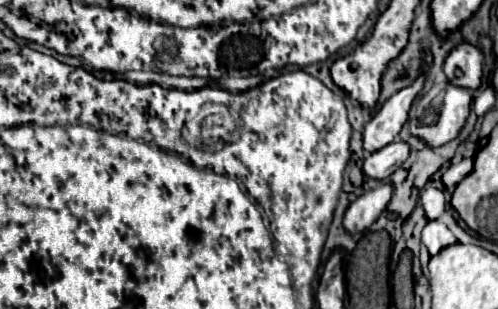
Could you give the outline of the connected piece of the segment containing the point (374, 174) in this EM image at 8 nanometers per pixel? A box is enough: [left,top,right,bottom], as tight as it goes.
[362,141,410,179]

